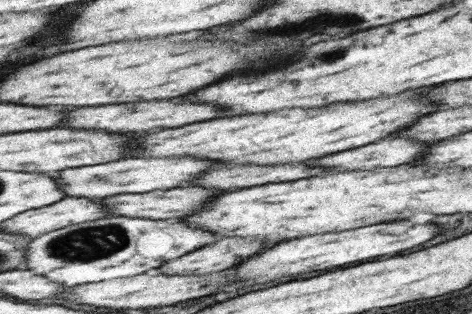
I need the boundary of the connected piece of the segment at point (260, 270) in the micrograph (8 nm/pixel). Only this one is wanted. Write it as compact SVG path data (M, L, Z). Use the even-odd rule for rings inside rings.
M398 220L398 222L386 222L386 224L376 224L376 226L364 226L364 228L354 228L328 234L318 234L310 238L300 238L292 242L282 242L250 260L240 264L240 274L248 276L252 280L258 280L260 276L270 276L270 278L284 278L284 276L300 276L308 274L306 270L326 270L326 268L336 268L342 264L350 262L364 262L372 260L376 256L394 256L400 250L408 250L412 246L418 246L422 242L428 242L434 238L434 234L442 234L442 228L436 224L412 224L408 220Z

